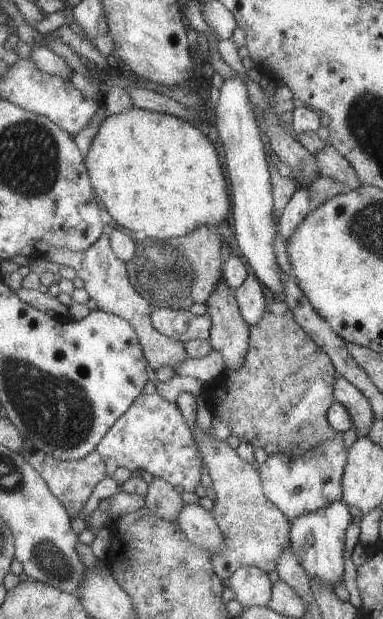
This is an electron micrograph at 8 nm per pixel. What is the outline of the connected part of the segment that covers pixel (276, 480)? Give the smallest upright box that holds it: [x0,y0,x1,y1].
[258,433,346,521]

